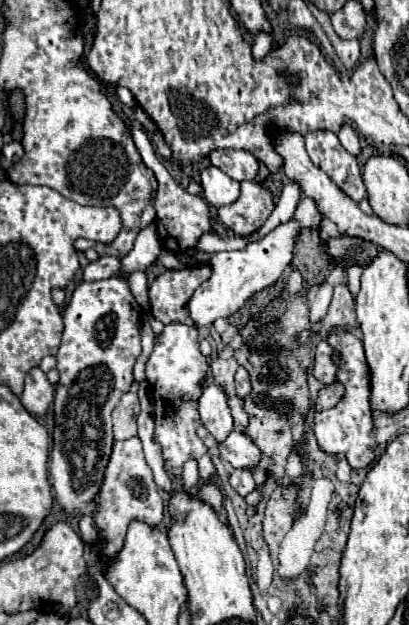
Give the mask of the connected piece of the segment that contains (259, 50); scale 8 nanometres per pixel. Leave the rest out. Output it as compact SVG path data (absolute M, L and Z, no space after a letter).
M259 33L252 45L252 57L256 61L264 59L270 53L270 47L273 46L274 37L272 33Z

